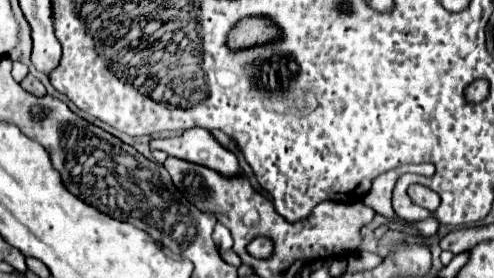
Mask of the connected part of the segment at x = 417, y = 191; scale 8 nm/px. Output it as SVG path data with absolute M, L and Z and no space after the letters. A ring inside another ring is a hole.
M415 184L409 187L408 194L416 205L428 209L428 211L435 211L440 205L439 195L424 187L424 185Z

